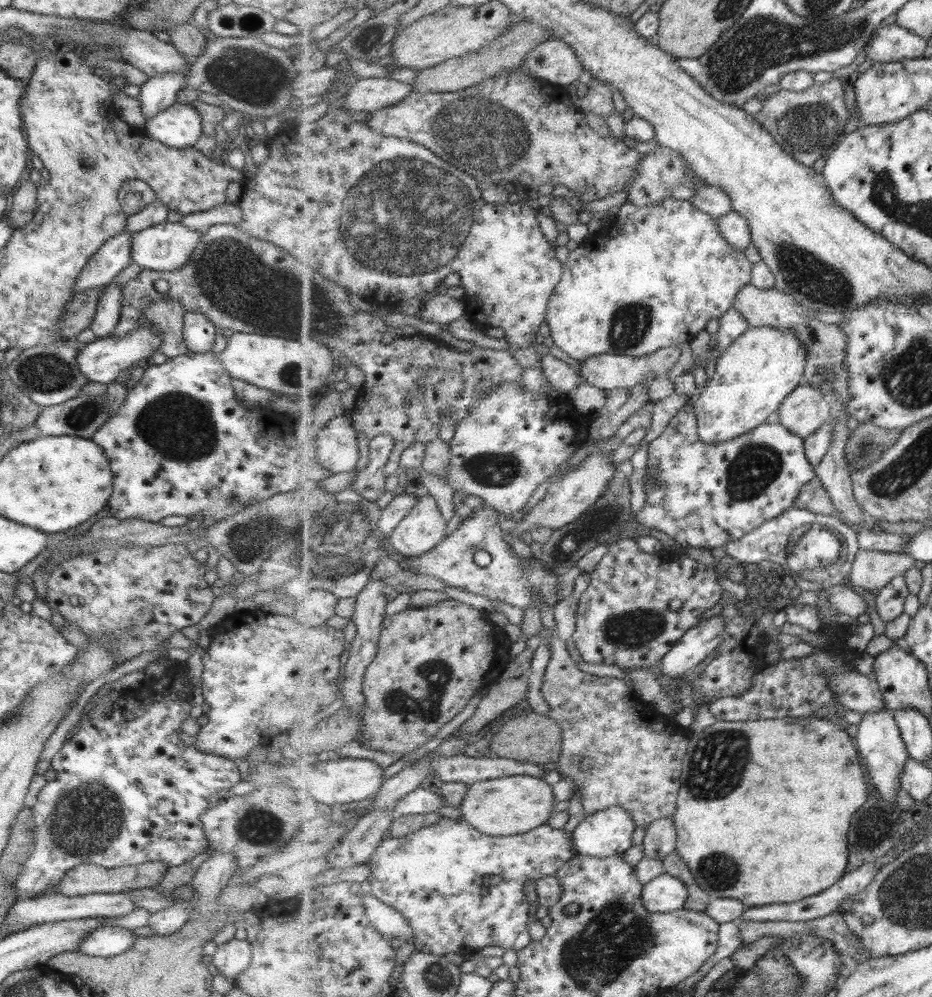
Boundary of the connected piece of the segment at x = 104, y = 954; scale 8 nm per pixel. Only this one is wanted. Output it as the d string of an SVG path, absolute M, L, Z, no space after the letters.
M99 926L86 935L83 942L79 942L77 951L101 959L123 954L134 944L136 937L131 930L113 926Z

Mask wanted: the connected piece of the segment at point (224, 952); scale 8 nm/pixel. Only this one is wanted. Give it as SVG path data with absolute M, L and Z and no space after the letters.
M229 940L227 943L217 945L212 959L212 965L218 974L235 980L236 976L250 964L250 944L246 940Z

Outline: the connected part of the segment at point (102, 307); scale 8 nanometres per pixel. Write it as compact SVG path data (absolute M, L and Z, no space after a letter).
M107 285L100 291L98 303L95 306L94 317L88 326L95 336L105 337L113 330L120 317L122 308L121 286Z

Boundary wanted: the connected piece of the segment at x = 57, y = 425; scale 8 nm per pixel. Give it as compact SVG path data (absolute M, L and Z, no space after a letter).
M80 394L62 404L41 408L34 426L38 436L71 436L90 440L113 410L105 394L88 397Z

